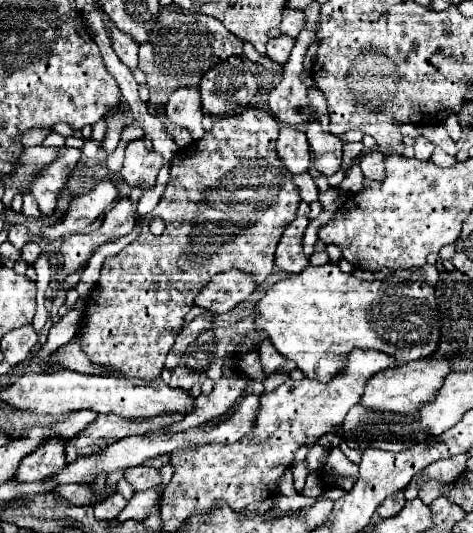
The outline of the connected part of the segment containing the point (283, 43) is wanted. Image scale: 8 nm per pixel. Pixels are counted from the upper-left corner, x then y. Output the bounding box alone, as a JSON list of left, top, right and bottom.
[267,35,295,65]

